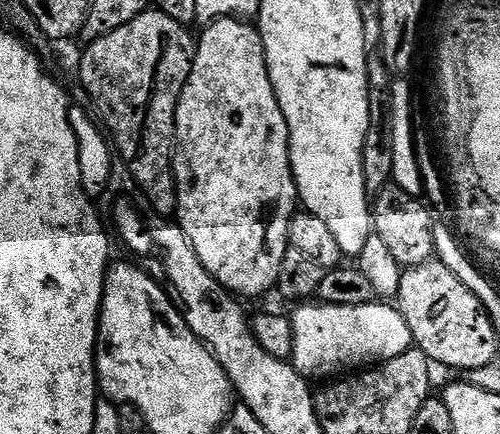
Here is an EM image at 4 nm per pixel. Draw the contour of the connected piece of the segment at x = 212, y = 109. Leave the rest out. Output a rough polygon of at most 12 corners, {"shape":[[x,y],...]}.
{"shape":[[262,34],[196,39],[176,222],[235,296],[278,281],[299,206]]}

